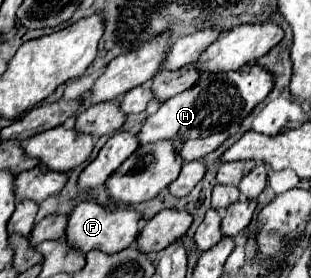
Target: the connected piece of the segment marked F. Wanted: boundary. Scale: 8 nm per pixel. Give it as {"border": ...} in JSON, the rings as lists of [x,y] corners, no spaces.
{"border":[[[83,201],[71,211],[67,227],[65,227],[63,241],[71,249],[77,249],[83,255],[91,249],[99,249],[103,253],[119,253],[135,241],[135,237],[139,233],[139,229],[137,229],[139,219],[141,219],[141,213],[135,211],[135,209],[125,209],[125,207],[105,209],[105,207],[101,207],[93,201]]]}

